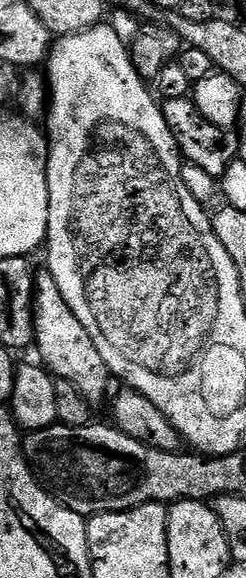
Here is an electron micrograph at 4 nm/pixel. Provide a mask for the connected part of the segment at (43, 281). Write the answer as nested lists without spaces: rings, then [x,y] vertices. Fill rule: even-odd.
[[[46,271],[40,272],[35,279],[35,345],[43,356],[42,364],[58,380],[73,383],[87,401],[98,403],[103,396],[108,396],[107,384],[113,381],[113,377],[107,371],[105,359],[101,359],[101,351],[93,347],[89,331],[81,327],[81,319],[69,311],[61,291],[57,289],[57,279]]]

